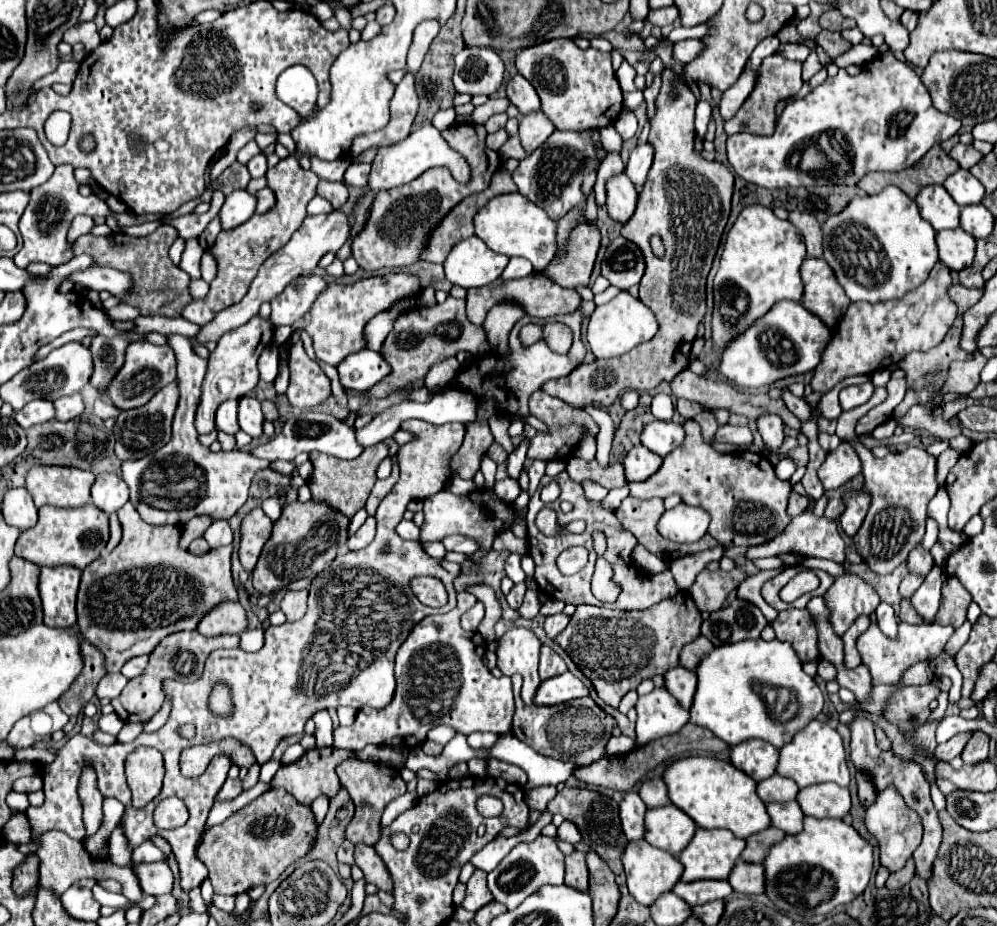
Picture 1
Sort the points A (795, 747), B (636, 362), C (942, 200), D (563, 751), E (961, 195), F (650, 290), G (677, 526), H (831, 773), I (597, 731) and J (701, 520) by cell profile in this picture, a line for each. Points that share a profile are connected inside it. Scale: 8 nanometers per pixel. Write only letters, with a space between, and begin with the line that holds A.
A H
B F
C
D I
E
G J

